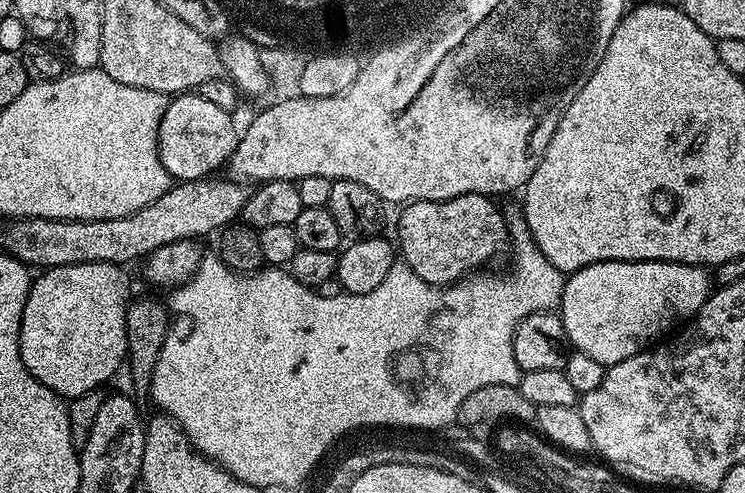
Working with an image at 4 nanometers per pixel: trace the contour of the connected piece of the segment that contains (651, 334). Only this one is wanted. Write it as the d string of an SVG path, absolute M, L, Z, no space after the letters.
M603 260L580 268L565 279L558 315L564 323L568 343L575 351L587 354L605 366L611 366L655 345L669 335L667 332L675 324L683 325L691 321L708 301L708 280L710 284L709 269L698 264L665 260Z

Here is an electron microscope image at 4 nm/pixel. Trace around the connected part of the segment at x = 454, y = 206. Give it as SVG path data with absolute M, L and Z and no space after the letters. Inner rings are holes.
M462 194L458 198L450 198L449 200L413 200L401 207L400 212L400 225L396 228L395 239L398 241L398 252L402 257L403 263L410 266L410 270L414 270L414 274L418 274L418 278L422 278L422 282L427 284L455 284L456 281L463 279L465 276L473 273L475 270L481 269L483 266L488 266L495 256L500 256L509 251L510 248L510 237L508 235L508 222L505 213L500 213L500 208L495 199L490 196L483 196L482 194Z

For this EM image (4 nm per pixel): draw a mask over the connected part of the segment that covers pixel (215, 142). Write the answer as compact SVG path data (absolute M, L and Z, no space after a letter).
M180 94L169 99L158 130L158 154L173 181L211 177L215 168L223 164L225 167L231 161L238 139L238 127L232 119L233 113L214 106L214 102L206 102L198 94Z

